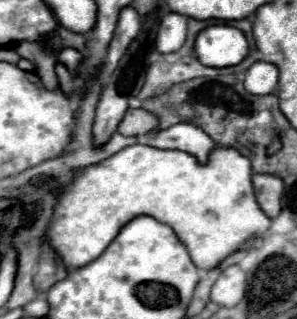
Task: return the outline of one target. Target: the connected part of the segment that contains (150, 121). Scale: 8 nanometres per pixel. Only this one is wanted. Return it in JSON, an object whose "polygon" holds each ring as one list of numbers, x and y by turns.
{"polygon":[[128,109,124,119,118,125,118,133,122,135,142,135,156,127,156,117,144,109]]}

